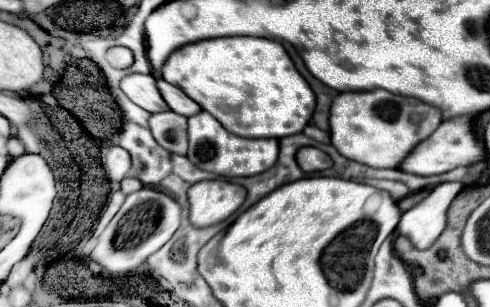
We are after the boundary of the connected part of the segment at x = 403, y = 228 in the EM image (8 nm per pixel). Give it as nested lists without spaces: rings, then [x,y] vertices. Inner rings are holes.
[[[441,183],[441,185],[437,185],[423,201],[419,201],[417,205],[413,205],[409,211],[405,211],[401,215],[401,221],[397,225],[397,233],[399,235],[405,235],[417,249],[427,249],[441,235],[441,231],[445,229],[447,209],[449,209],[451,201],[455,199],[455,195],[461,189],[463,189],[461,183]]]

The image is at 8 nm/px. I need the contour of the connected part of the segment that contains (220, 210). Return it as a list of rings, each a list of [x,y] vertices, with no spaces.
[[[223,179],[199,181],[189,189],[189,221],[193,227],[211,227],[231,217],[245,201],[247,191]]]

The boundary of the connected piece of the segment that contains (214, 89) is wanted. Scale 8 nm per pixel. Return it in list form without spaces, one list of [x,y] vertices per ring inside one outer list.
[[[223,37],[223,39],[205,39],[193,45],[185,45],[169,55],[161,69],[161,77],[171,85],[183,89],[201,109],[209,111],[225,129],[245,138],[289,137],[301,133],[313,117],[315,97],[309,83],[297,73],[291,57],[279,41],[265,37]]]

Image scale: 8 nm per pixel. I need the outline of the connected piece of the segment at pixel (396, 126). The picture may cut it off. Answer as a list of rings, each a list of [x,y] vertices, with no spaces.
[[[385,89],[339,93],[331,105],[331,143],[337,151],[369,167],[399,167],[409,151],[427,139],[439,125],[441,113],[413,97],[393,95]]]

